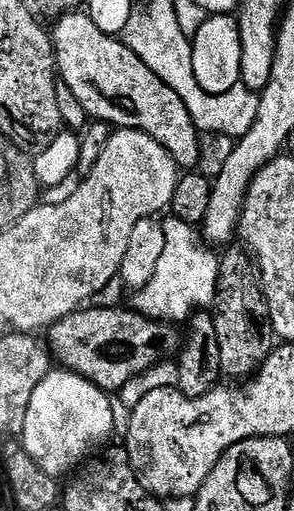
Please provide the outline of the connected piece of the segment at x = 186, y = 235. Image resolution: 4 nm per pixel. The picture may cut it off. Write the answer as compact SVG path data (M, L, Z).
M172 215L161 222L166 232L164 253L156 266L151 281L133 294L133 308L143 317L163 323L185 322L195 311L213 306L218 290L219 254L204 244L199 230Z

